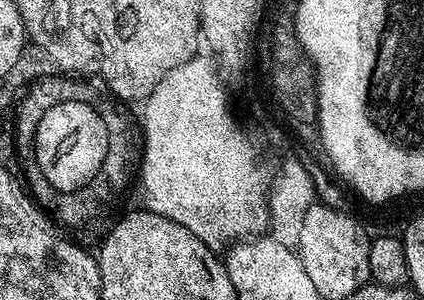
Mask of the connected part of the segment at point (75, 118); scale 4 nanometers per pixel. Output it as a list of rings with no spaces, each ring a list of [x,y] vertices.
[[[68,102],[50,108],[40,120],[32,145],[32,158],[52,188],[70,193],[87,186],[97,176],[107,150],[108,128],[104,128],[104,120],[100,120],[88,104]]]

